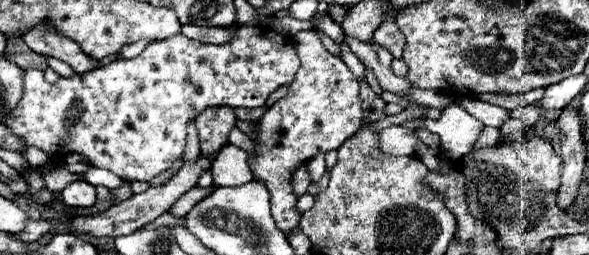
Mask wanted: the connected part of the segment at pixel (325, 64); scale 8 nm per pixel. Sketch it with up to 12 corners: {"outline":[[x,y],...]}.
{"outline":[[314,30],[260,118],[254,178],[284,234],[300,224],[294,166],[362,126],[358,80]]}

